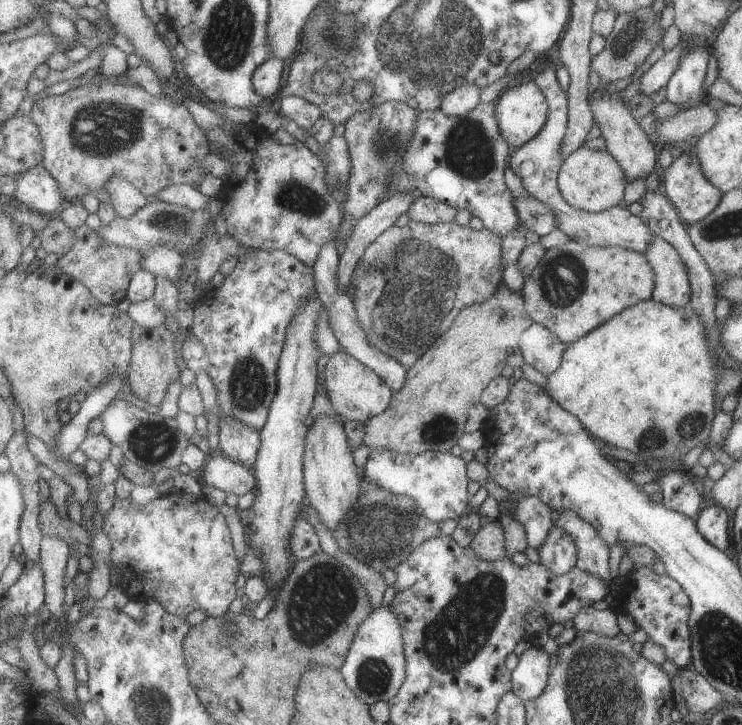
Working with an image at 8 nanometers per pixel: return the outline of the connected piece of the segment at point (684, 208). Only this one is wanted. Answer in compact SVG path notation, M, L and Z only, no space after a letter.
M694 148L683 152L669 167L660 172L663 173L666 196L679 210L679 215L685 224L702 220L720 204L723 194L704 176Z

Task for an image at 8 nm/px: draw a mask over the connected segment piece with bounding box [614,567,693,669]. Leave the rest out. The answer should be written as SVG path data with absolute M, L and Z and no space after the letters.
M652 567L634 568L626 578L627 584L616 593L619 603L614 610L632 616L638 628L645 630L648 638L664 648L667 660L672 661L677 668L691 667L693 654L688 624L691 604L684 589L670 575L658 575Z

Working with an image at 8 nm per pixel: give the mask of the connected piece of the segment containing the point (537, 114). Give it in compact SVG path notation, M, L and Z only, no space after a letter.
M535 81L506 90L495 108L501 132L515 149L532 140L548 120L549 104Z

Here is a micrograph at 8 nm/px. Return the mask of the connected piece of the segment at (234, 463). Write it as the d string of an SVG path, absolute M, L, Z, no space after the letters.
M221 452L208 458L200 475L204 484L234 493L238 497L258 490L257 474L250 467Z

